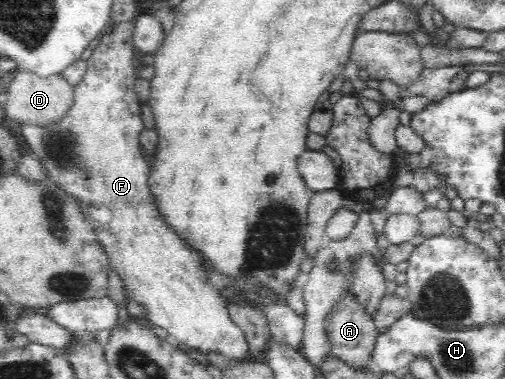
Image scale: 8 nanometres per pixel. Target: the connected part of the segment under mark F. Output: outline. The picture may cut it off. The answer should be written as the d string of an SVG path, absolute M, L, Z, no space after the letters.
M134 21L114 24L104 32L87 59L83 79L73 86L73 103L68 114L49 127L21 124L18 133L24 136L31 153L42 163L47 178L78 200L107 254L109 265L121 276L128 300L132 299L142 307L143 315L152 327L166 330L168 343L174 347L186 346L186 349L198 350L205 355L216 352L234 361L246 360L249 357L248 342L229 316L226 301L202 272L196 253L163 221L161 212L156 210L155 198L148 190L148 164L138 140L145 126L141 119L142 102L134 92L138 69L134 65L133 32Z

